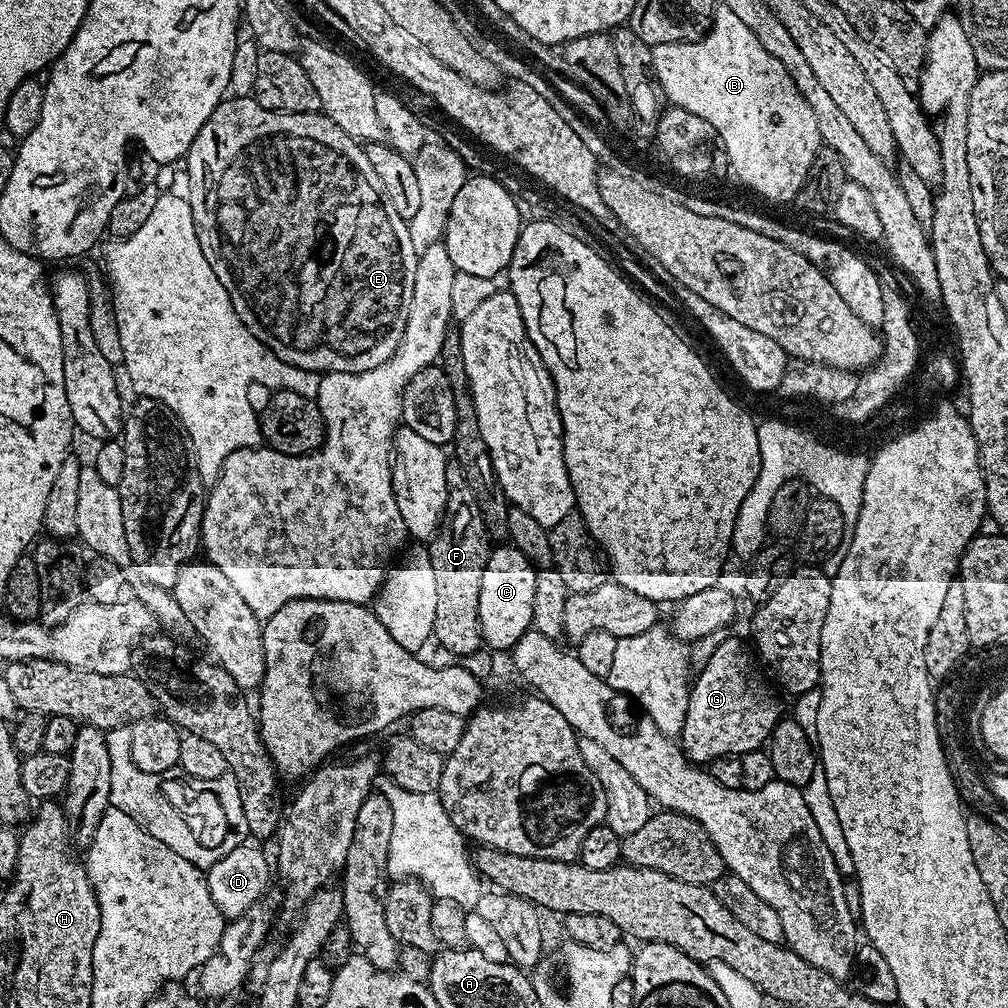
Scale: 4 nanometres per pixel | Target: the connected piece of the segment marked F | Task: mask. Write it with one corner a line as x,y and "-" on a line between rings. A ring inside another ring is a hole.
453,458
449,459
446,466
446,490
448,504
444,507
444,519
440,521
440,529
427,545
438,594
432,635
439,647
452,651
457,658
461,658
479,653
482,648
478,594
482,591
482,570
486,570
490,539
462,466

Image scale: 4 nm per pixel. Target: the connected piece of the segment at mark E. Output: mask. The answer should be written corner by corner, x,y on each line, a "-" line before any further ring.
232,96
221,100
214,114
206,118
202,130
198,130
186,157
187,164
186,199
194,214
198,246
202,246
206,262
214,266
218,282
226,286
226,294
230,294
230,302
238,318
242,318
246,330
250,330
254,338
278,354
282,362
317,374
374,370
394,354
402,338
402,330
406,330
418,254
414,250
414,242
410,242
408,221
398,214
398,210
394,210
394,202
390,202
390,194
384,192
382,181
378,174
374,174
374,166
370,166
370,158
361,141
346,134
342,126
320,112
272,112
252,96

